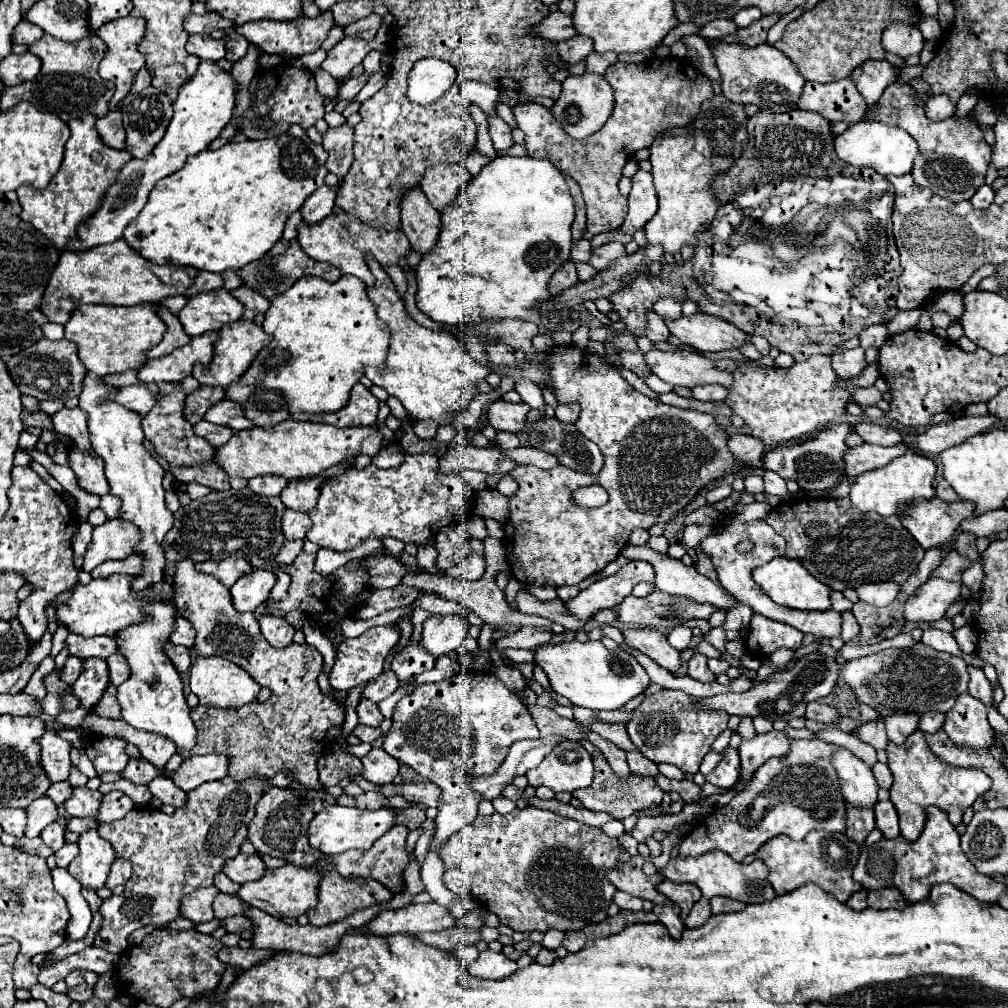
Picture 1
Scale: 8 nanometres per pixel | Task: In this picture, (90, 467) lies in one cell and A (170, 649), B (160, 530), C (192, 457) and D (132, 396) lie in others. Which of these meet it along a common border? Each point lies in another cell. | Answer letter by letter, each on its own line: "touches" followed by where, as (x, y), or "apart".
A: apart
B: touches (104, 470)
C: apart
D: apart

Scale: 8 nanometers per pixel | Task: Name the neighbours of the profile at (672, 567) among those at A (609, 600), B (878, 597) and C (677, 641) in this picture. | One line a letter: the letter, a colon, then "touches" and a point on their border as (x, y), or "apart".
A: touches (649, 564)
B: apart
C: apart

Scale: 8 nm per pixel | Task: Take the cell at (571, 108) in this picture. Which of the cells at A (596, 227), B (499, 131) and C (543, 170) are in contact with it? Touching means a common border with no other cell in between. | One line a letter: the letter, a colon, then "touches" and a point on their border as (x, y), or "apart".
A: touches (600, 128)
B: apart
C: apart

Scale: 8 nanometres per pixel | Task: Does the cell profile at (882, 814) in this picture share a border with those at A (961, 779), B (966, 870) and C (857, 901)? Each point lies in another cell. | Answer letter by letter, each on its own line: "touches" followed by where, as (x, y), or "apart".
A: touches (897, 816)
B: touches (891, 838)
C: apart

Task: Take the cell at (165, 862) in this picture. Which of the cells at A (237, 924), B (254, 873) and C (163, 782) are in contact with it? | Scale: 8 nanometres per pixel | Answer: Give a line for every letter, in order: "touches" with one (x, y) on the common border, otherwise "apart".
A: apart
B: touches (230, 859)
C: touches (184, 802)

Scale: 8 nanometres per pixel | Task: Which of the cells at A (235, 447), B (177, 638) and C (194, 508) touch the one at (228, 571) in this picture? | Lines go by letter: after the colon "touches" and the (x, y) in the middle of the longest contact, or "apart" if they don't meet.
A: apart
B: apart
C: touches (223, 559)

